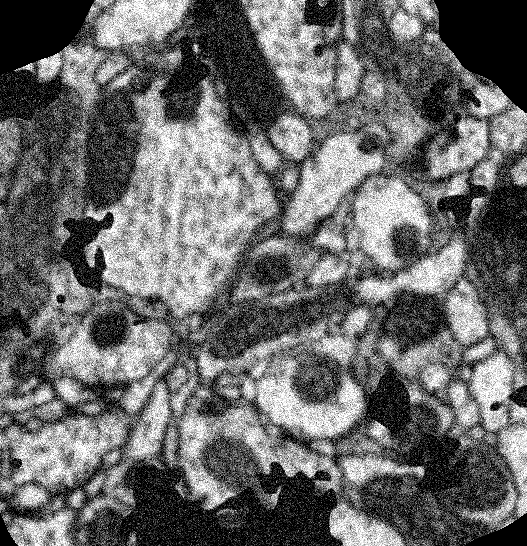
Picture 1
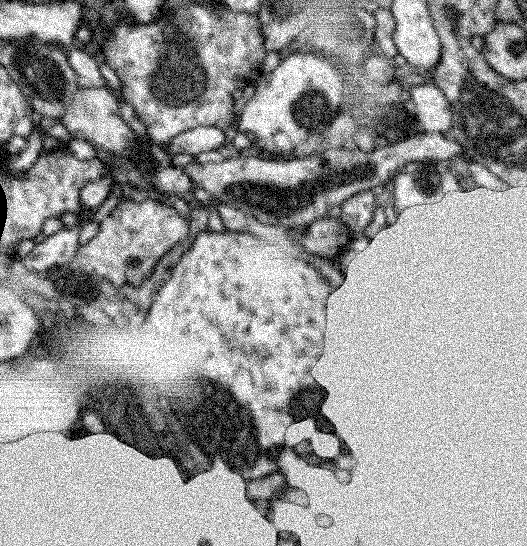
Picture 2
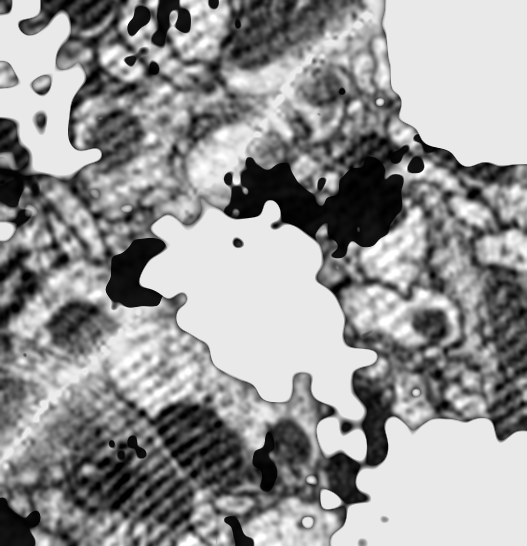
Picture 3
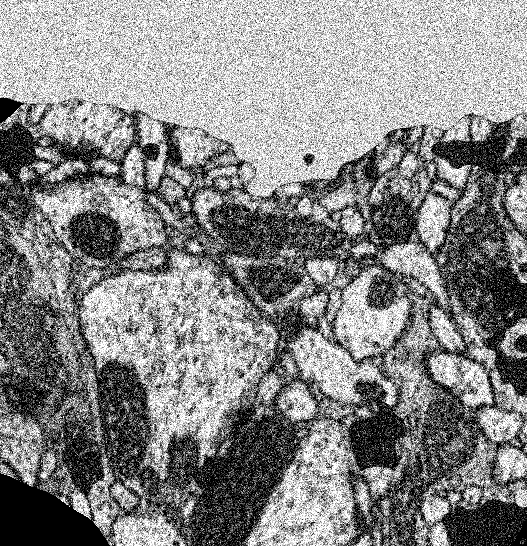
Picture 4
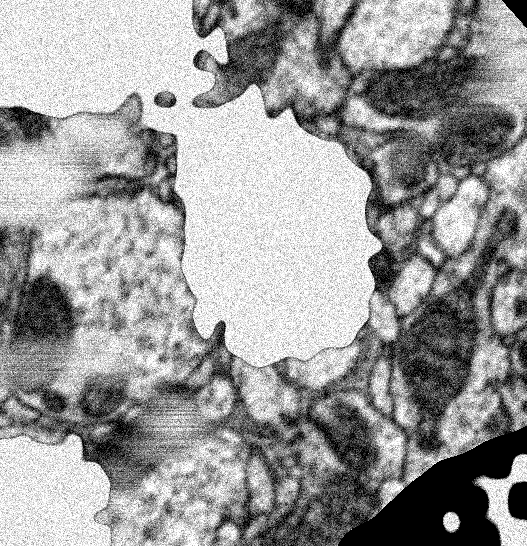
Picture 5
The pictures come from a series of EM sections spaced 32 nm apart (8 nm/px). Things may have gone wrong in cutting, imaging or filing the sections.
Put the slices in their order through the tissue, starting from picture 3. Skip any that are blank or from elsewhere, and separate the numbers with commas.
3, 4, 1, 5, 2

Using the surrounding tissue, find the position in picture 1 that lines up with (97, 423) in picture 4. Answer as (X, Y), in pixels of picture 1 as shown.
(81, 146)

